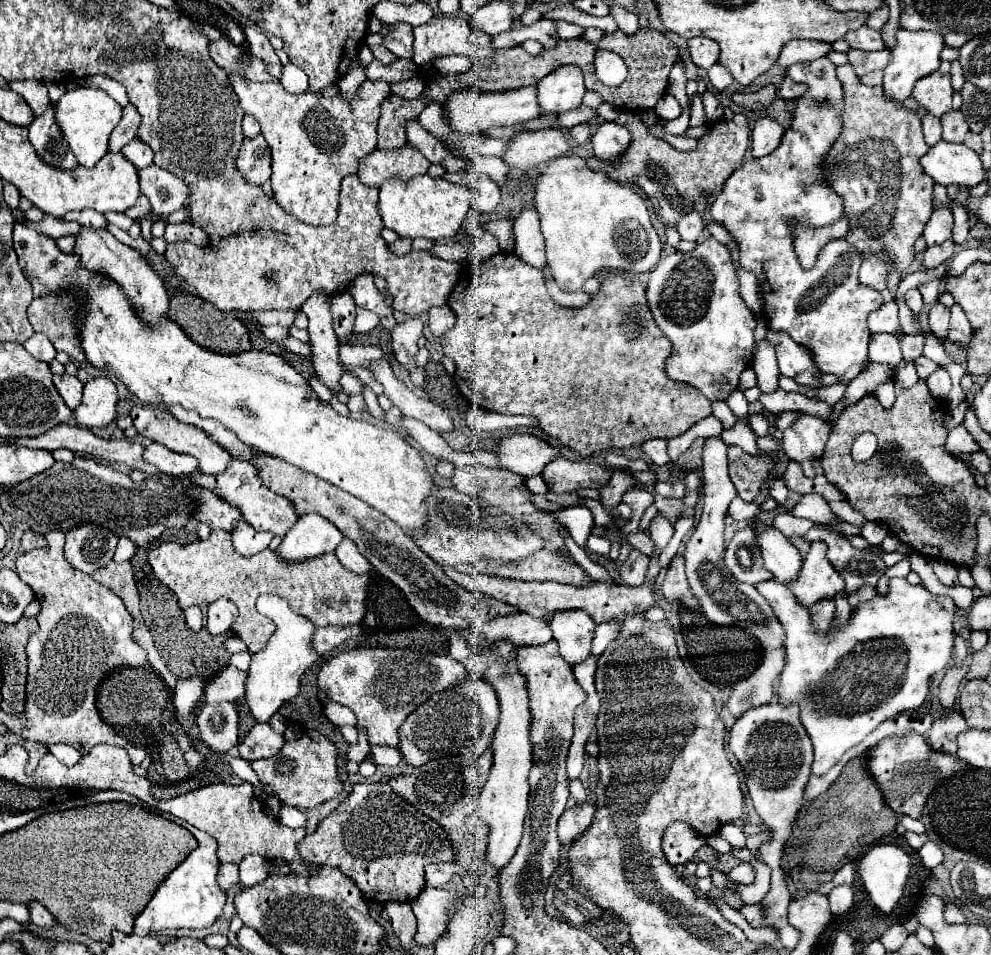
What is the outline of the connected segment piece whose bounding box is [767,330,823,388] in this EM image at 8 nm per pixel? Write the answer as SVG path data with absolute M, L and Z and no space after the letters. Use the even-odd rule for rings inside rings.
M771 330L767 332L767 338L773 342L777 350L777 364L781 370L781 376L793 378L801 386L809 388L821 388L821 372L815 366L811 354L807 348L799 346L797 342L791 342L791 338L775 338Z

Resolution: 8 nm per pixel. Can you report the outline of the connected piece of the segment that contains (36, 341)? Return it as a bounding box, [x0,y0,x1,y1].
[23,334,55,362]

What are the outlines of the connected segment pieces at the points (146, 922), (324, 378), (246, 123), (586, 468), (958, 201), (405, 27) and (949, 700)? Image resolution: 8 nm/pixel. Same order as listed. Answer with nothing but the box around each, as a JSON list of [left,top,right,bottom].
[[133,814,227,936],[301,294,343,394],[243,116,259,138],[541,458,611,492],[953,190,969,244],[383,22,413,58],[939,656,971,712]]

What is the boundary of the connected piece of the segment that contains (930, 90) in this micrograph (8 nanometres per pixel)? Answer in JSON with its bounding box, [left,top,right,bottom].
[913,62,953,118]

